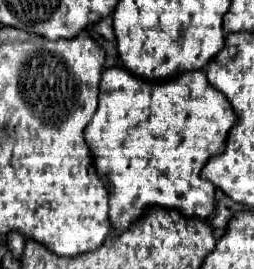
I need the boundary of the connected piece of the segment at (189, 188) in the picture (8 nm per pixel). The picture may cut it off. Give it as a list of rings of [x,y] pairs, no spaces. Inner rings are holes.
[[[110,68],[110,70],[104,70],[104,76],[102,76],[102,84],[100,84],[100,98],[98,98],[98,110],[94,114],[94,118],[90,120],[90,124],[86,126],[86,132],[84,132],[84,138],[86,138],[86,144],[88,144],[88,150],[90,150],[90,156],[92,156],[92,164],[94,164],[94,170],[96,174],[102,176],[104,180],[104,186],[108,190],[108,196],[110,196],[110,224],[114,228],[114,234],[122,234],[124,230],[130,228],[130,224],[134,220],[138,220],[142,214],[148,212],[148,208],[170,208],[170,210],[178,210],[182,216],[186,218],[200,218],[200,220],[208,220],[214,212],[214,184],[210,184],[208,180],[202,180],[200,176],[200,170],[204,168],[204,164],[216,156],[218,152],[222,152],[226,148],[226,138],[228,138],[228,132],[230,128],[236,124],[236,114],[234,110],[230,108],[228,100],[222,96],[222,92],[216,92],[214,88],[210,88],[204,72],[184,72],[176,78],[170,78],[166,82],[144,82],[144,80],[138,80],[136,76],[130,76],[130,72],[126,72],[124,68]]]

